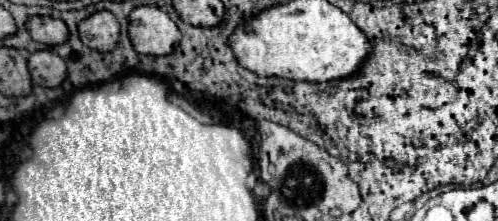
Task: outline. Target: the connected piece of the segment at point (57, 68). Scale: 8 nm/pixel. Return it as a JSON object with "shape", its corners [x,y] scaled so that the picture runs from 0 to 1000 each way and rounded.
{"shape":[[[74,226],[54,271],[66,380],[110,398],[131,362],[131,281],[102,226]]]}

